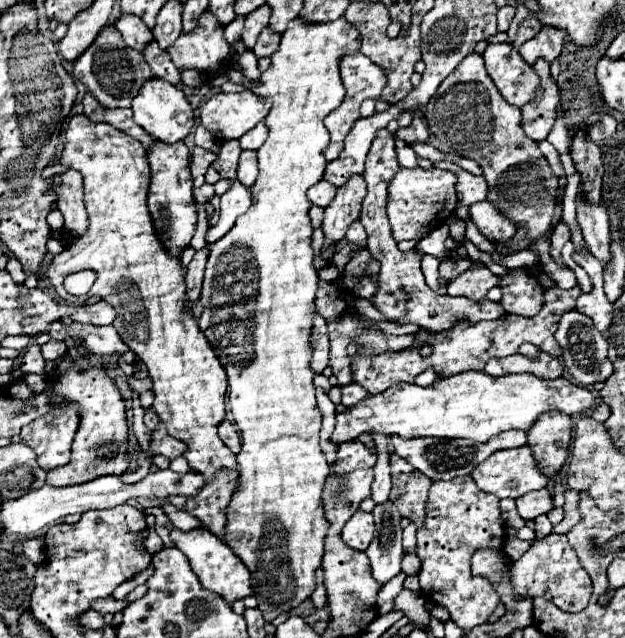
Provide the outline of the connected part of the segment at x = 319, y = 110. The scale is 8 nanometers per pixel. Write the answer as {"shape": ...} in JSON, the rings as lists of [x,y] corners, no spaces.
{"shape":[[[295,18],[293,22],[289,22],[287,30],[283,32],[279,50],[271,58],[271,66],[257,80],[243,82],[243,86],[247,90],[251,90],[253,94],[269,96],[273,100],[273,108],[271,108],[269,116],[265,118],[265,126],[269,128],[269,136],[263,142],[263,146],[257,150],[259,176],[257,176],[257,182],[249,188],[251,190],[251,198],[253,198],[253,206],[243,216],[237,218],[237,222],[229,230],[229,234],[225,234],[221,240],[211,244],[211,248],[209,248],[209,262],[207,262],[207,270],[205,270],[205,280],[203,280],[203,292],[201,292],[201,302],[203,302],[205,310],[201,314],[199,328],[207,336],[207,340],[211,342],[211,346],[215,350],[215,354],[219,356],[219,360],[223,362],[223,366],[227,370],[227,376],[229,376],[229,408],[231,408],[235,424],[239,426],[239,432],[241,432],[241,452],[237,454],[241,476],[239,476],[239,482],[237,482],[237,490],[233,492],[233,498],[231,498],[229,508],[227,508],[225,542],[241,558],[241,562],[249,568],[253,590],[255,590],[255,598],[259,602],[257,608],[263,612],[263,618],[267,622],[275,620],[283,612],[289,612],[289,610],[297,608],[303,600],[307,600],[313,594],[313,590],[315,590],[315,570],[321,566],[323,540],[325,540],[325,534],[329,530],[329,524],[325,522],[325,512],[321,510],[321,492],[323,492],[323,484],[325,484],[325,480],[329,476],[329,464],[325,460],[325,454],[319,448],[321,412],[317,408],[317,400],[315,400],[315,392],[313,392],[315,374],[313,370],[309,370],[309,354],[311,354],[309,334],[311,334],[311,328],[313,328],[313,316],[317,312],[317,308],[315,308],[315,292],[319,288],[317,286],[319,276],[317,276],[317,270],[313,266],[313,248],[311,248],[313,228],[311,228],[311,220],[309,220],[309,214],[307,214],[309,208],[311,208],[311,202],[309,202],[305,192],[323,178],[323,170],[327,166],[327,162],[325,162],[325,158],[321,154],[323,148],[329,144],[329,130],[325,128],[323,118],[331,110],[335,110],[339,106],[339,102],[343,100],[343,96],[345,96],[345,88],[341,86],[341,76],[339,76],[339,60],[345,54],[357,52],[359,44],[361,44],[361,36],[343,18],[339,18],[335,22],[329,22],[329,24],[321,24],[321,26],[307,26],[305,22]]]}

